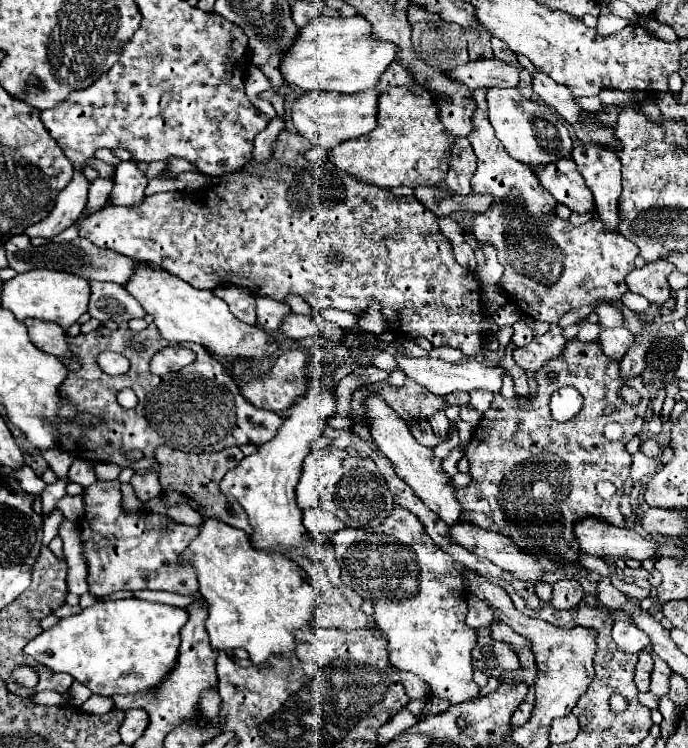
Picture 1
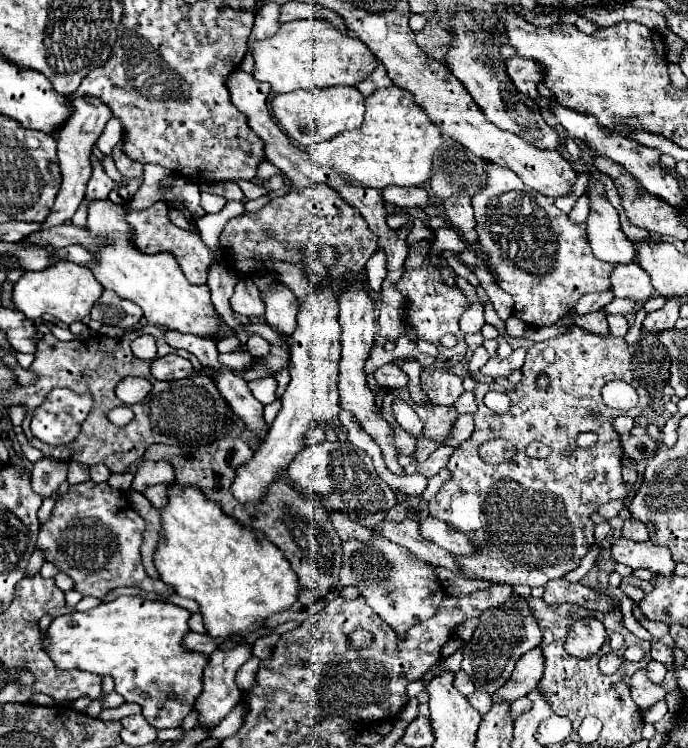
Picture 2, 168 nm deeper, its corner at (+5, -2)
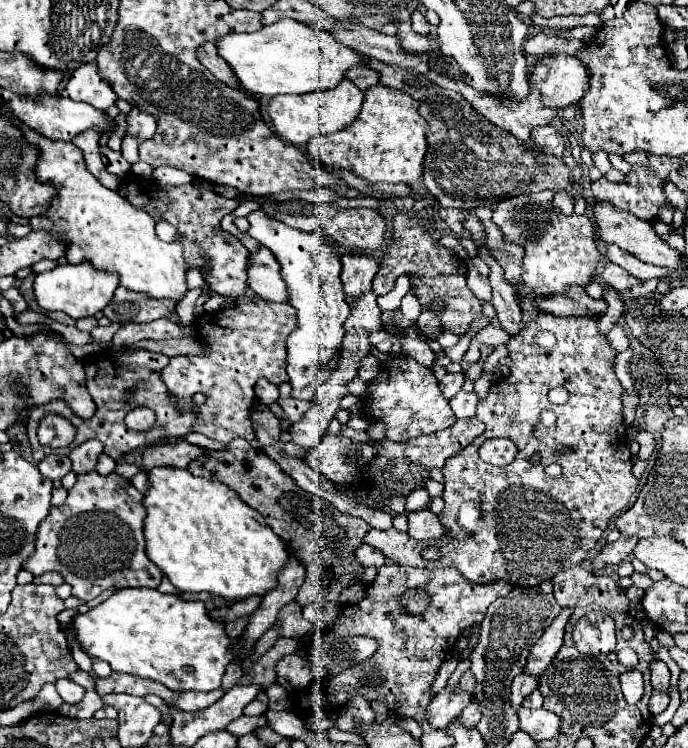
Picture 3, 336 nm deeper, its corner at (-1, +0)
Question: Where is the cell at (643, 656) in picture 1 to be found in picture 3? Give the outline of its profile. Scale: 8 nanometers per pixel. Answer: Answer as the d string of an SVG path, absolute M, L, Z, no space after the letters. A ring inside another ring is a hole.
M652 693L652 697L650 697L650 713L652 715L658 715L658 713L662 713L666 707L668 707L668 703L670 703L670 695L668 693Z

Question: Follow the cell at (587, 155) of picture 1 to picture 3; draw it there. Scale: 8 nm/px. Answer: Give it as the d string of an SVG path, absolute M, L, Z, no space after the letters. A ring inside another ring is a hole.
M608 245L606 257L608 257L612 263L624 267L632 277L636 277L636 279L640 279L640 281L648 281L648 279L654 279L654 277L664 277L664 275L668 275L668 269L642 263L640 259L632 257L630 253L624 253L622 249L616 249L616 245Z

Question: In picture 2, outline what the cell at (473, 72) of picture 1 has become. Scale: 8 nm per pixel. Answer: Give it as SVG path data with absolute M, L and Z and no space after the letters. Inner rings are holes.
M510 57L506 61L506 75L510 77L510 81L516 85L516 89L522 95L526 95L530 99L538 97L536 83L542 81L542 75L538 75L538 63L534 63L532 59Z

